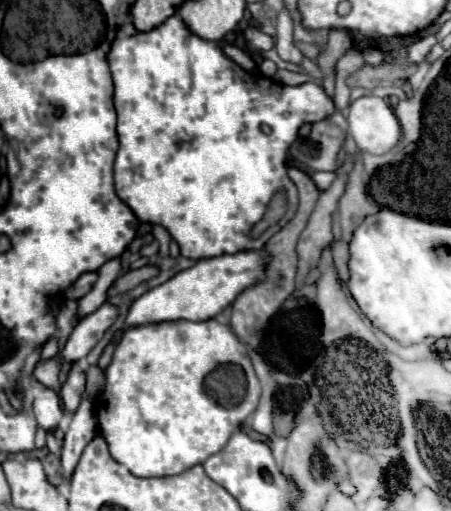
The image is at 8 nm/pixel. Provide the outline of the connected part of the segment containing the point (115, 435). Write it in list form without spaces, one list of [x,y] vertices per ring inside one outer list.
[[[214,318],[204,322],[176,320],[132,326],[124,330],[106,368],[106,386],[96,400],[100,434],[104,434],[110,454],[134,476],[174,476],[226,446],[236,428],[254,412],[260,398],[260,382],[254,374],[246,346],[236,338],[230,326]]]

